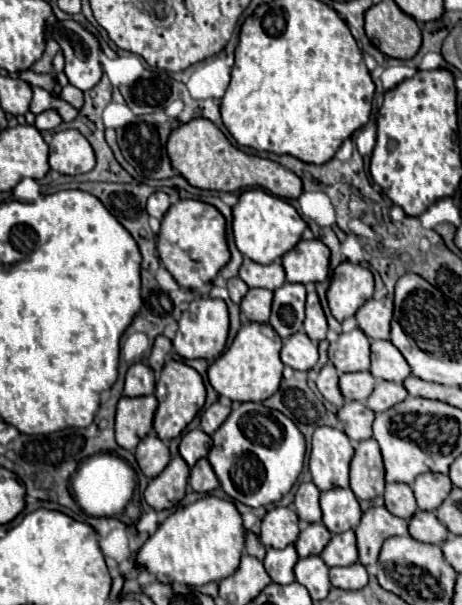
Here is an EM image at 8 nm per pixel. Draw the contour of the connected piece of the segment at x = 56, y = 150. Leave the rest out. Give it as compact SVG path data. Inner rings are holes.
M59 130L49 144L49 164L59 174L83 174L95 168L95 154L87 138L77 130Z

